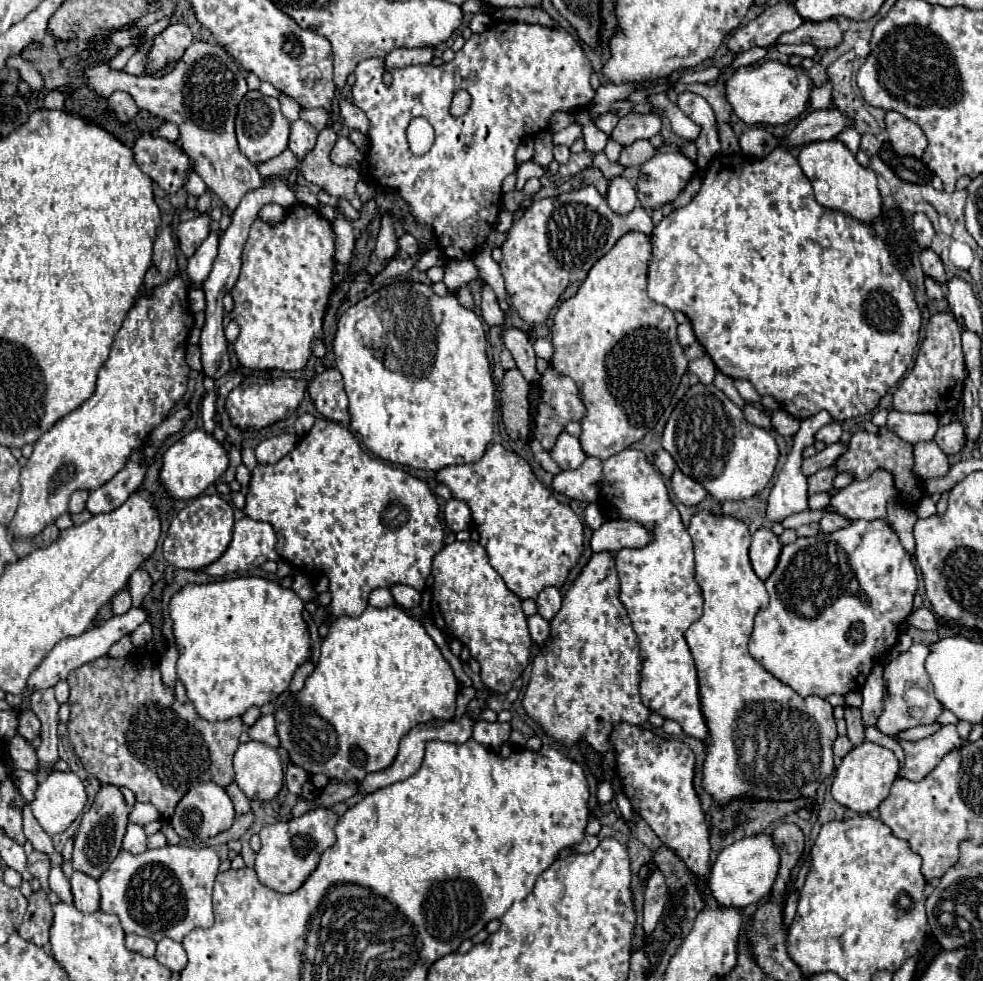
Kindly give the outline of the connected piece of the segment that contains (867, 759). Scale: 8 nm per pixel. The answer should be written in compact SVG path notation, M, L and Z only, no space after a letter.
M864 741L862 745L854 747L842 759L842 765L836 769L836 777L832 783L832 797L840 805L844 805L860 815L872 813L888 797L890 787L892 787L894 779L898 777L898 771L900 771L900 761L896 759L896 755L890 749Z

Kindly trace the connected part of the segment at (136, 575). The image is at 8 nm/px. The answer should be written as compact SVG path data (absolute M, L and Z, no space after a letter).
M138 569L132 573L130 577L130 583L128 583L128 589L130 589L130 595L132 595L132 605L134 607L140 607L144 597L150 593L150 587L152 587L152 579L148 575L148 571L144 569Z

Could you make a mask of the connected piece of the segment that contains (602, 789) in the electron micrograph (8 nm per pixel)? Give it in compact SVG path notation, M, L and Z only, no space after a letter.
M604 780L601 781L598 785L597 790L597 799L600 804L608 803L611 799L613 799L615 793L612 789L612 786L609 781Z

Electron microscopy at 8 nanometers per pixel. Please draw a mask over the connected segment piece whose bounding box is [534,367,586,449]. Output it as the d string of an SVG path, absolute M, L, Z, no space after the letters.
M548 367L548 371L542 375L542 395L540 395L540 403L538 403L538 415L534 419L534 433L543 448L550 449L554 445L554 439L562 433L564 425L568 421L580 421L584 417L584 413L586 413L586 409L578 397L576 383L568 377L560 377L552 367Z

